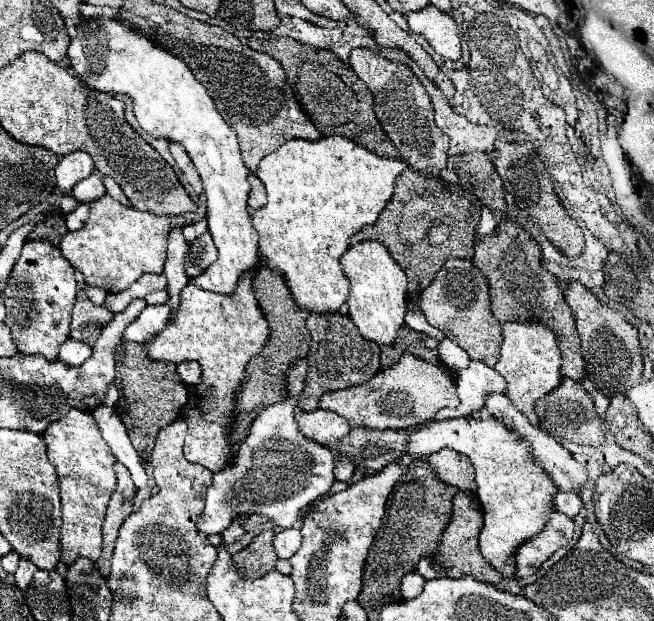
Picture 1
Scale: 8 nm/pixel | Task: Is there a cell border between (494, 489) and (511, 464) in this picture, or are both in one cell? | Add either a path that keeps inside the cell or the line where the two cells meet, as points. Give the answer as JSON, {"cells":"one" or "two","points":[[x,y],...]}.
{"cells":"one","points":[[491,488],[499,475]]}

